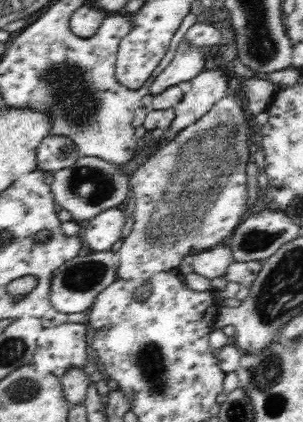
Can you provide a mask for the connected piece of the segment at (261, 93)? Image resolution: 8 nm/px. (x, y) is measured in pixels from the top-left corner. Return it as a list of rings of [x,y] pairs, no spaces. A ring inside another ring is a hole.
[[[242,78],[242,80],[245,85],[245,92],[242,92],[245,101],[242,107],[246,110],[246,116],[257,117],[267,110],[276,92],[279,92],[280,86],[261,78]]]

